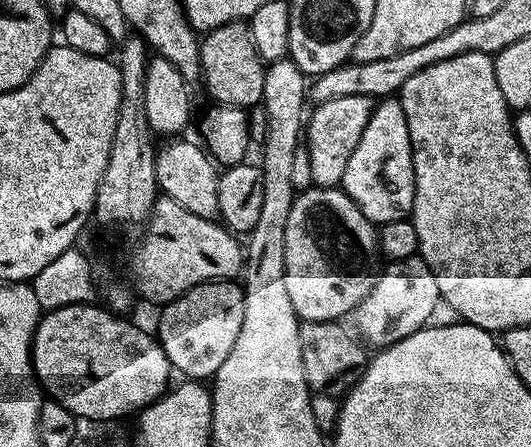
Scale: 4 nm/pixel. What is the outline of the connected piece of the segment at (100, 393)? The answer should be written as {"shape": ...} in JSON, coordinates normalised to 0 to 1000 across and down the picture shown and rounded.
{"shape":[[[153,680],[149,685],[119,685],[107,694],[89,696],[77,709],[73,725],[68,729],[68,749],[60,754],[60,826],[81,870],[90,872],[100,893],[111,899],[130,917],[145,937],[175,935],[181,944],[196,944],[202,935],[226,935],[232,926],[241,926],[247,917],[264,922],[273,911],[284,906],[292,895],[307,888],[318,870],[316,843],[328,837],[322,814],[316,812],[313,787],[301,776],[299,763],[292,754],[286,756],[271,738],[262,738],[249,720],[239,720],[243,714],[234,707],[220,707],[209,694],[198,689],[194,682],[183,680]]]}

